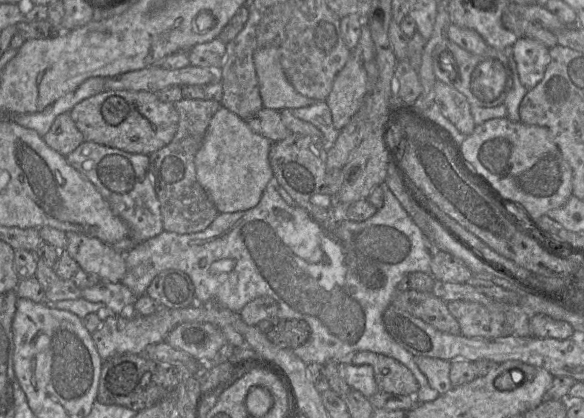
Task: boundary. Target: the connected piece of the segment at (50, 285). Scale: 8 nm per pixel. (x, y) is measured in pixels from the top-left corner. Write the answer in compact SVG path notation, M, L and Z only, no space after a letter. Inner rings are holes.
M37 258L35 276L45 292L46 303L82 298L81 289L74 284L73 280L63 280L58 277L53 268L43 259Z

